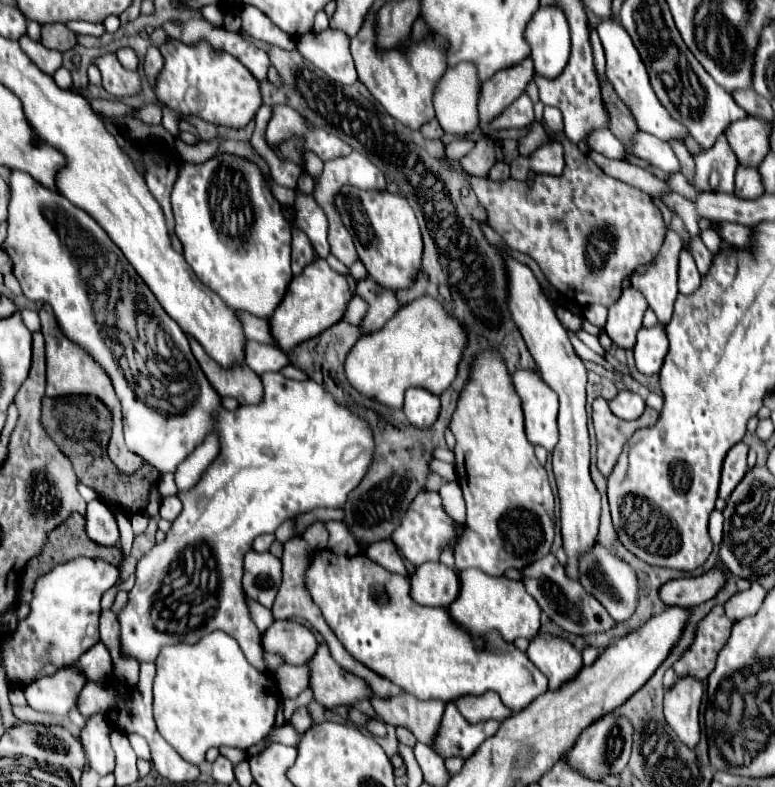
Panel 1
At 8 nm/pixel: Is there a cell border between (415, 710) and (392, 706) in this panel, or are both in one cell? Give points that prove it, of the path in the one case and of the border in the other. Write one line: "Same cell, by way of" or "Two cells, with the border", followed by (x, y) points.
Same cell, by way of (410, 705)

